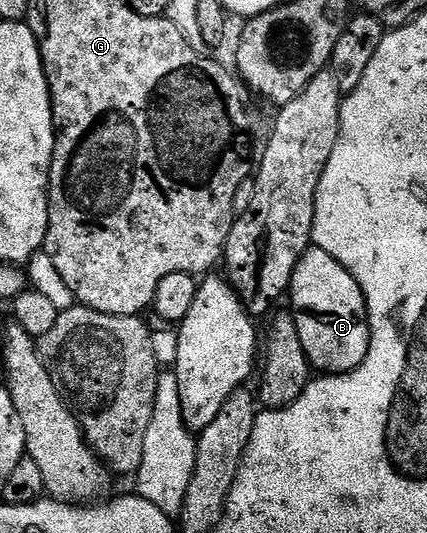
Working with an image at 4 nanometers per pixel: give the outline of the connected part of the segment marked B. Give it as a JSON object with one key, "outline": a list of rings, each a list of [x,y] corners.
{"outline":[[[310,245],[309,249],[303,252],[295,268],[288,297],[293,298],[291,309],[295,316],[295,325],[299,327],[299,340],[303,340],[303,352],[307,352],[309,363],[314,371],[324,372],[329,376],[347,374],[359,368],[359,364],[363,364],[363,360],[369,354],[369,313],[365,307],[365,297],[355,276],[351,276],[351,272],[343,268],[339,260],[327,256],[323,248]]]}

